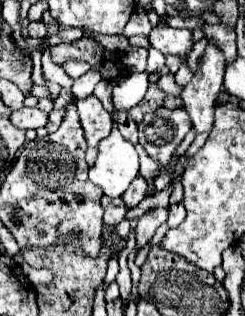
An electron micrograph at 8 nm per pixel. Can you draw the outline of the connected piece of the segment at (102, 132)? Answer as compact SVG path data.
M94 94L82 100L76 98L74 102L88 146L98 146L98 142L106 138L106 134L110 134L112 130L112 116L102 108L102 102Z

